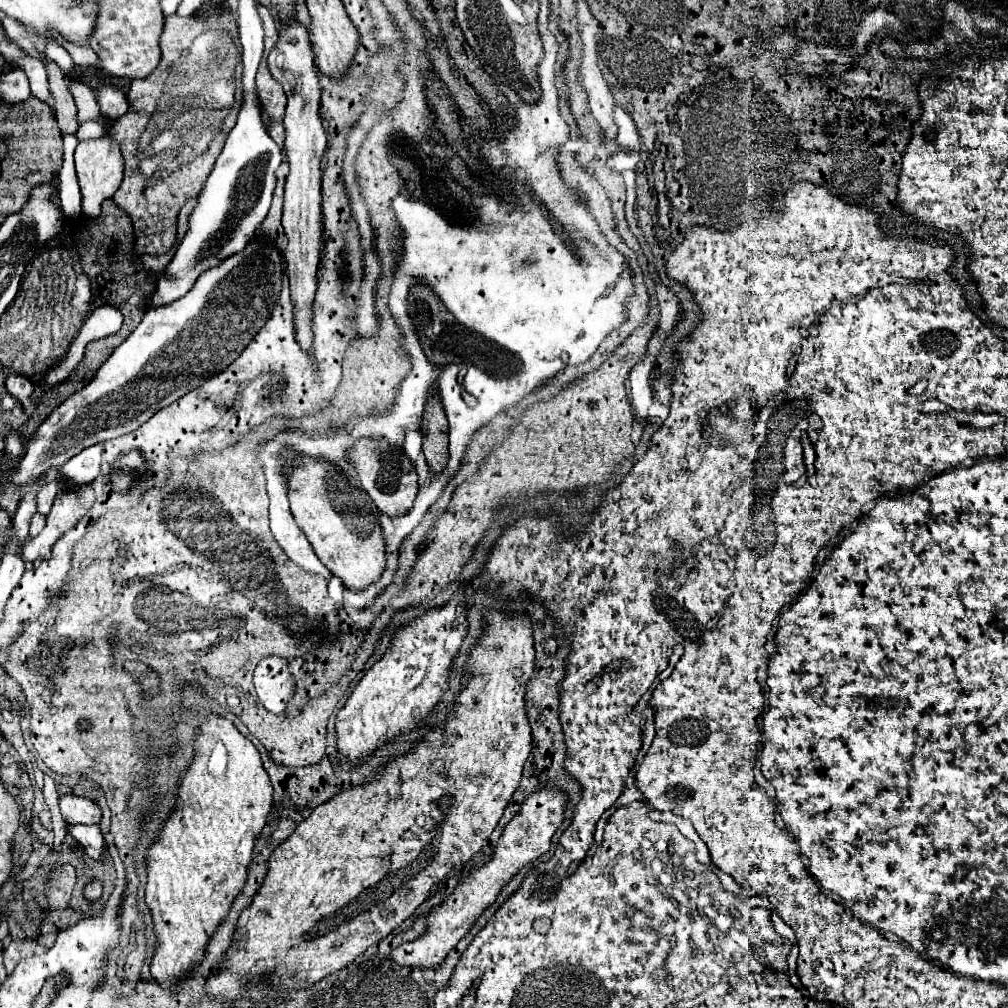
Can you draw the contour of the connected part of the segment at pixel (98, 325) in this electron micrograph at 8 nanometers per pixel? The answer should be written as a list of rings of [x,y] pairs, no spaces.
[[[103,304],[97,310],[93,310],[93,314],[85,320],[79,336],[73,340],[67,358],[55,370],[45,374],[45,378],[43,378],[45,386],[49,388],[57,382],[63,382],[63,378],[67,378],[75,370],[75,366],[81,362],[81,354],[83,354],[85,346],[91,340],[99,340],[109,334],[115,334],[121,328],[121,324],[123,324],[123,314],[113,304]]]

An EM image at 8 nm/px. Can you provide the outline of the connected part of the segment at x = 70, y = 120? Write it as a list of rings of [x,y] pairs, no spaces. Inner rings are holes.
[[[45,60],[45,66],[47,66],[49,78],[51,78],[51,90],[53,90],[53,98],[55,98],[55,114],[57,114],[59,128],[63,134],[75,134],[79,128],[77,106],[65,86],[65,76],[55,62]]]

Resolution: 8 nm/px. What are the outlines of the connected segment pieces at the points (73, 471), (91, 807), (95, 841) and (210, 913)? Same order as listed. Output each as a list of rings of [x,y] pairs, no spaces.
[[[95,444],[77,456],[73,456],[69,462],[65,462],[59,472],[65,476],[65,480],[59,480],[59,488],[65,490],[71,484],[87,484],[93,482],[99,476],[101,470],[101,454],[103,454],[103,444]]]
[[[61,796],[59,798],[59,808],[61,814],[65,818],[67,824],[99,824],[101,822],[101,808],[89,800],[89,798],[81,798],[81,796]]]
[[[67,826],[67,830],[75,840],[79,840],[79,844],[83,844],[89,858],[103,862],[107,840],[99,826]]]
[[[211,716],[199,730],[199,734],[195,736],[195,742],[193,742],[195,750],[197,750],[197,758],[195,762],[191,764],[189,772],[183,776],[183,786],[179,788],[179,798],[177,798],[177,808],[175,812],[171,814],[171,818],[165,822],[161,834],[159,834],[159,840],[147,850],[147,890],[145,890],[145,900],[151,908],[151,914],[153,914],[153,924],[155,924],[155,932],[157,932],[157,938],[159,938],[159,944],[157,944],[157,950],[153,954],[153,962],[151,962],[151,974],[155,978],[155,982],[169,994],[173,996],[177,992],[177,988],[191,976],[193,968],[197,966],[197,962],[201,962],[205,958],[205,950],[207,950],[207,944],[209,940],[213,938],[213,934],[217,932],[219,924],[225,920],[225,916],[229,914],[235,898],[239,896],[241,888],[245,886],[247,882],[247,874],[249,874],[249,866],[253,862],[253,848],[255,848],[255,840],[257,836],[261,834],[269,814],[271,814],[271,806],[273,806],[273,784],[271,784],[271,778],[269,774],[265,772],[263,768],[263,762],[261,762],[261,756],[259,756],[259,750],[253,746],[253,742],[249,738],[245,738],[229,720],[225,718],[219,718],[219,716]]]

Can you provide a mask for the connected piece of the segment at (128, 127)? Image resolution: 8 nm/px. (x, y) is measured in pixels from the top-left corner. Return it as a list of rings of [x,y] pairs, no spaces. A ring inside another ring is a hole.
[[[223,10],[207,18],[181,18],[177,14],[165,18],[163,28],[163,56],[159,66],[145,78],[133,80],[129,88],[129,110],[117,118],[113,136],[121,146],[125,158],[125,176],[115,192],[113,200],[123,208],[135,226],[135,252],[163,254],[177,242],[177,216],[189,198],[197,198],[199,190],[207,182],[211,168],[223,144],[227,132],[235,126],[239,104],[243,104],[243,60],[239,48],[239,30],[233,22],[233,12]]]

